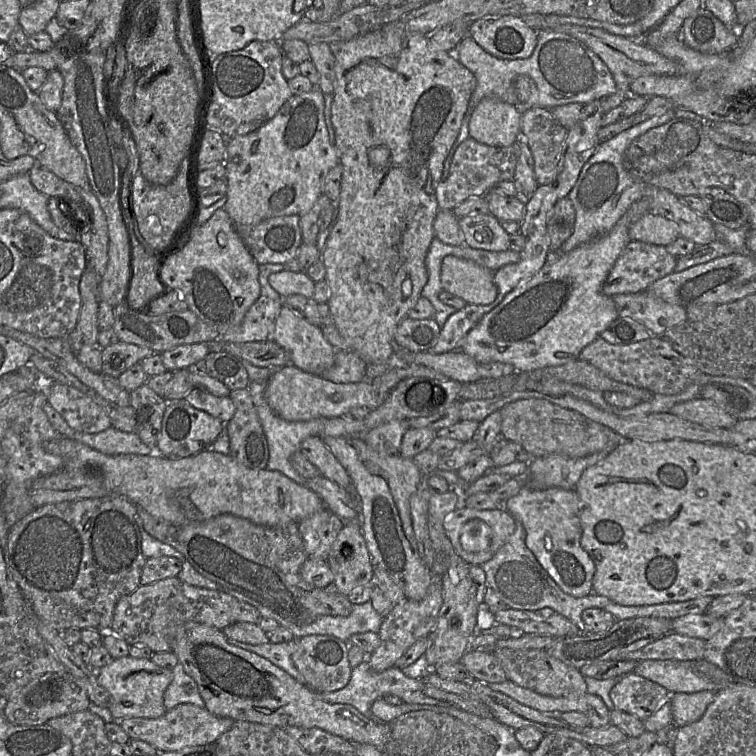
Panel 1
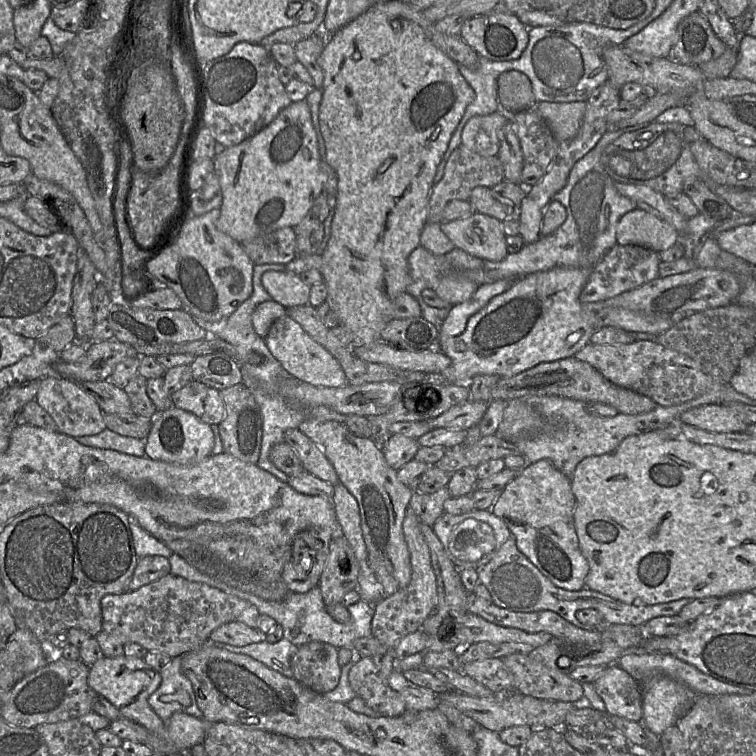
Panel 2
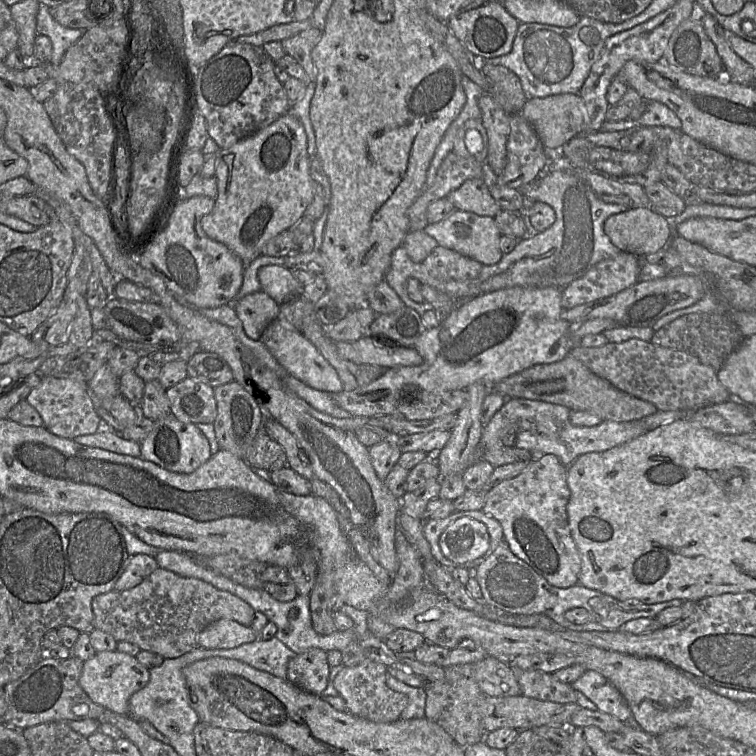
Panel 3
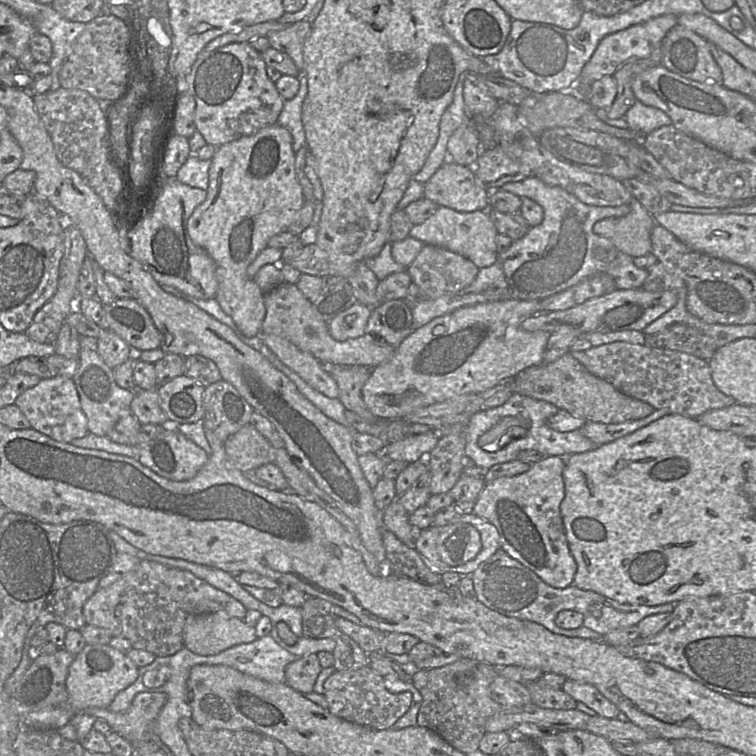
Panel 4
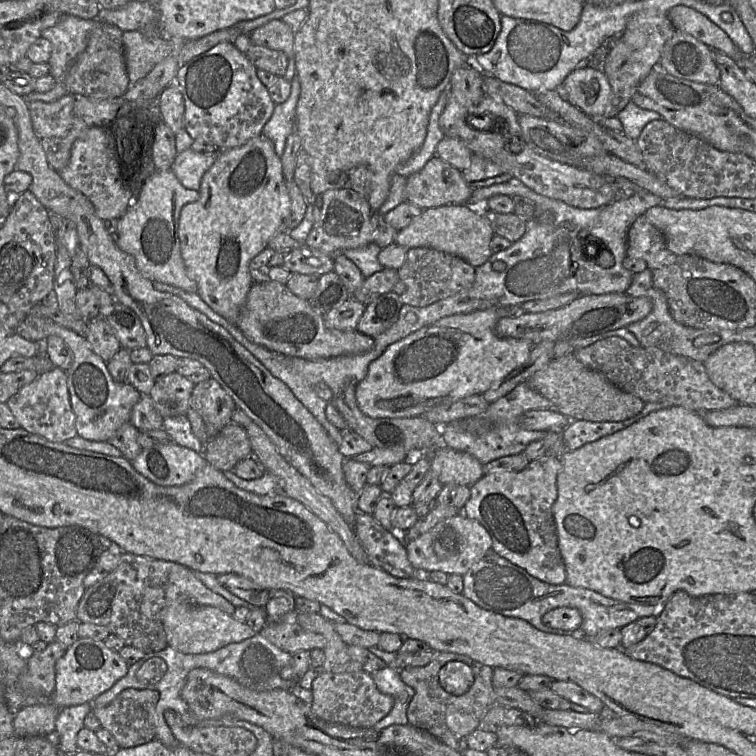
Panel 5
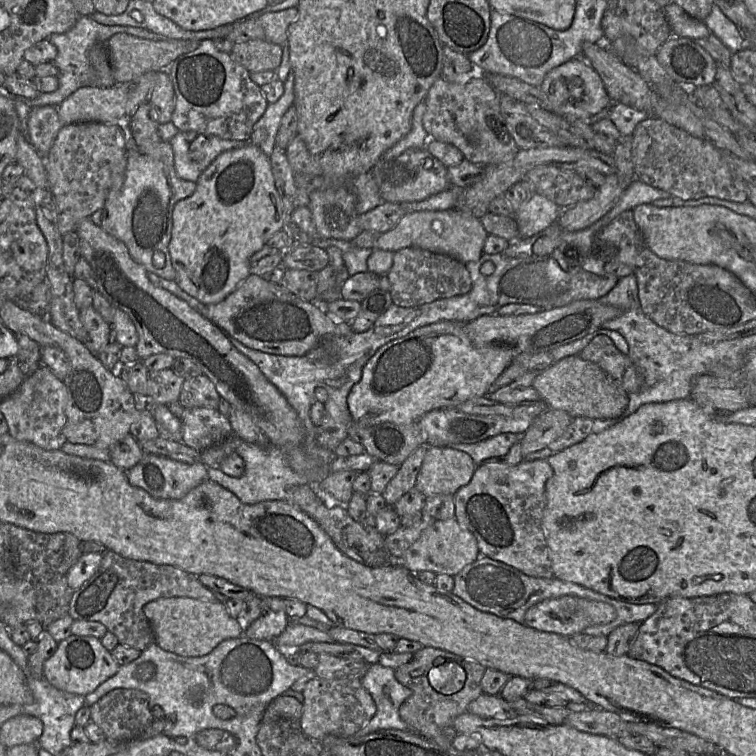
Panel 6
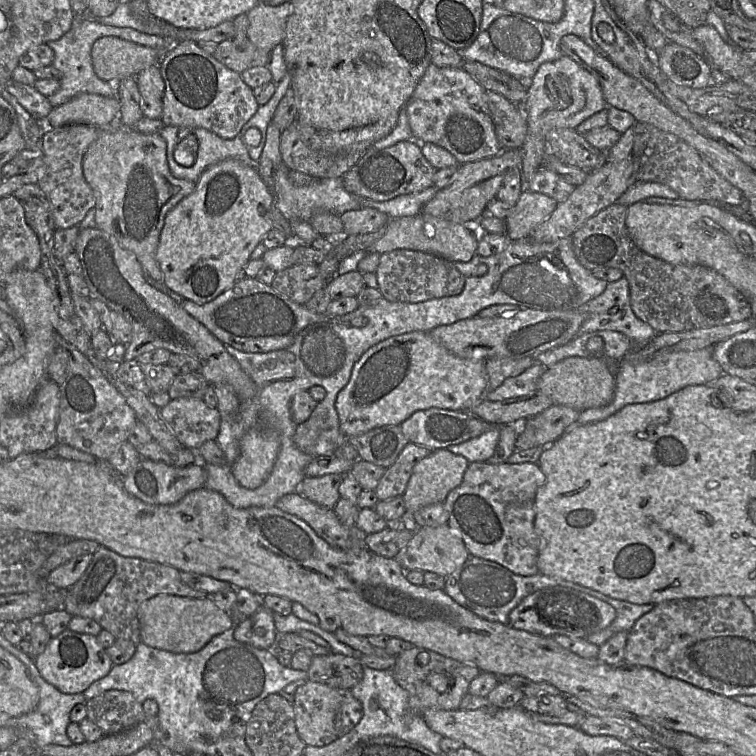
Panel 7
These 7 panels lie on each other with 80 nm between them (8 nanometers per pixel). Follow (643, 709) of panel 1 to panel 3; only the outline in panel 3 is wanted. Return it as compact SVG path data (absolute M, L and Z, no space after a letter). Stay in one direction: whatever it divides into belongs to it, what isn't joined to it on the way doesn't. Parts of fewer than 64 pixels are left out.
M587 670L571 686L592 701L600 712L614 716L624 723L632 723L632 713L626 700L600 673Z

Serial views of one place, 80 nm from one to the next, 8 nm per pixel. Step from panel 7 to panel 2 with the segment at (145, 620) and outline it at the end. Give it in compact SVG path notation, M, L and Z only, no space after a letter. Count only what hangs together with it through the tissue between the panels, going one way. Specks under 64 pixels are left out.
M229 622L212 631L208 642L240 647L265 641L265 636L257 628L251 628L241 622Z

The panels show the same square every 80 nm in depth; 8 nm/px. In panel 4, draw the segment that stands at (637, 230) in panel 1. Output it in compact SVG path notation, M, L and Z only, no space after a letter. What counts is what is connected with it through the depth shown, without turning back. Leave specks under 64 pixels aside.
M633 201L630 205L627 215L597 222L594 232L634 258L646 256L651 252L651 231L656 222L654 216L638 202Z

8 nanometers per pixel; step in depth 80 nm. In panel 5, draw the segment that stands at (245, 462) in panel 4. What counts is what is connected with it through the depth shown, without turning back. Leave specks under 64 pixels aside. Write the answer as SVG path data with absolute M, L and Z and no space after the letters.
M229 423L208 440L201 453L208 465L220 471L233 471L238 462L253 457L247 432L236 423Z

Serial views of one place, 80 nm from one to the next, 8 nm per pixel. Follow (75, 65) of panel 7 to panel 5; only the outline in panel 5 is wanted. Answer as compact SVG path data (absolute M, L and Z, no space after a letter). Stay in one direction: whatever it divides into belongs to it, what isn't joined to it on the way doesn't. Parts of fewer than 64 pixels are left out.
M62 14L57 24L42 31L41 36L53 45L51 57L47 63L56 85L44 93L33 91L29 95L24 95L23 98L27 103L52 102L69 93L65 85L67 70L86 48L91 32L100 25L102 23L97 18L82 19Z

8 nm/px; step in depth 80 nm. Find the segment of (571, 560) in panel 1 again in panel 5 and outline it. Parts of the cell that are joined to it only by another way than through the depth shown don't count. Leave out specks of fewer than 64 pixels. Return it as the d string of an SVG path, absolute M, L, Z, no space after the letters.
M545 455L529 462L521 471L484 474L470 486L470 498L461 510L463 515L477 521L488 531L492 539L492 551L523 568L531 576L554 585L564 584L566 581L565 564L559 550L557 528L552 512L558 496L557 475L560 469L559 457Z

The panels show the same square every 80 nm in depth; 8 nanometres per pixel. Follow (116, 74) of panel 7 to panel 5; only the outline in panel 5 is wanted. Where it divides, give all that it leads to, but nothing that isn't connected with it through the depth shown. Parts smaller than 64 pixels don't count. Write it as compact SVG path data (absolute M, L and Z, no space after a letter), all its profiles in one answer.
M228 28L219 31L215 31L209 35L198 39L180 39L172 38L169 36L161 37L147 37L140 31L125 31L122 36L124 57L127 68L128 77L130 83L135 83L138 80L147 76L147 74L161 61L169 56L173 56L177 59L179 67L186 62L190 61L193 57L196 57L209 49L213 48L222 42L232 42L239 35L248 35L235 30L235 28Z

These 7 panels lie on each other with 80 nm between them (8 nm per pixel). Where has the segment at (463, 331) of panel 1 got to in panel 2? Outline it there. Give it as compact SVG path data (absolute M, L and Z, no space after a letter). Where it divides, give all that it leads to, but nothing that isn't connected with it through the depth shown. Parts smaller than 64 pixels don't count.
M485 284L479 286L471 299L452 305L449 314L440 326L437 344L445 342L450 337L461 334L469 318L480 311L491 300L494 290L485 289Z

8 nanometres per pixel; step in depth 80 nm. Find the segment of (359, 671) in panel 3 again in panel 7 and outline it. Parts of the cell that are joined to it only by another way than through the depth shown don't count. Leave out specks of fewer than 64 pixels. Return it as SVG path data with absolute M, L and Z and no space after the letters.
M308 681L298 687L293 697L279 693L292 702L295 723L300 739L307 746L324 746L350 732L363 716L362 704L348 689L336 689Z

